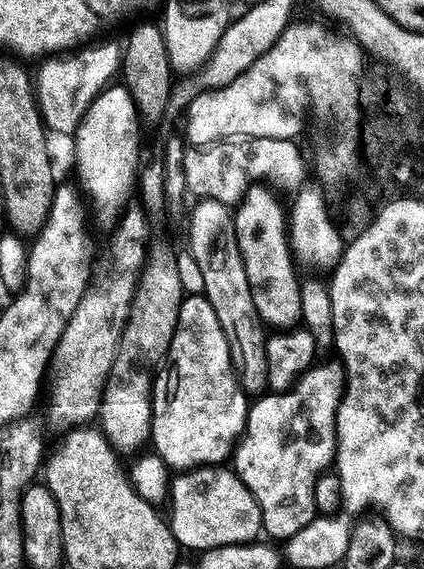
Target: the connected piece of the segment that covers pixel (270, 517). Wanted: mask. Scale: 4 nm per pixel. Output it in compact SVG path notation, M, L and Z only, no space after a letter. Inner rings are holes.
M332 357L319 365L309 367L292 386L291 391L261 394L249 406L244 434L234 448L234 470L236 476L246 485L246 489L250 489L254 501L258 501L260 526L263 534L269 535L269 540L286 541L294 537L294 533L306 529L306 525L310 525L312 520L317 518L314 485L320 476L333 466L336 457L336 414L343 395L344 365L339 358Z

